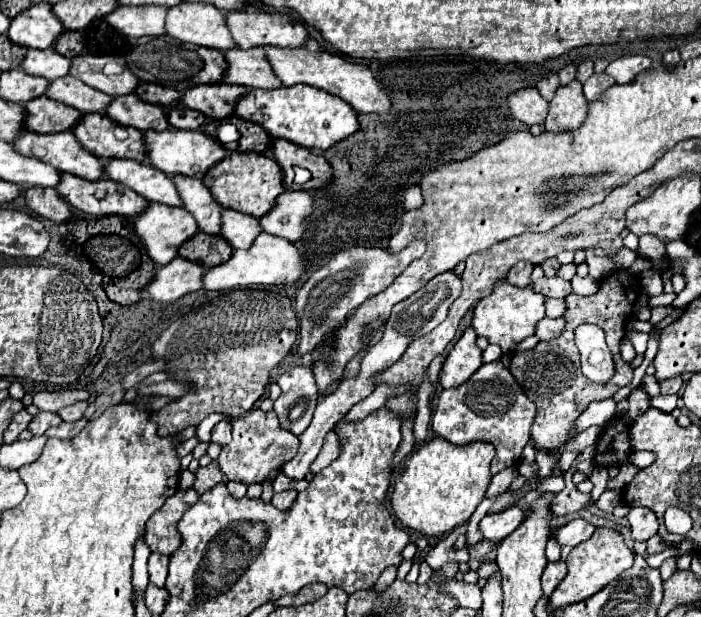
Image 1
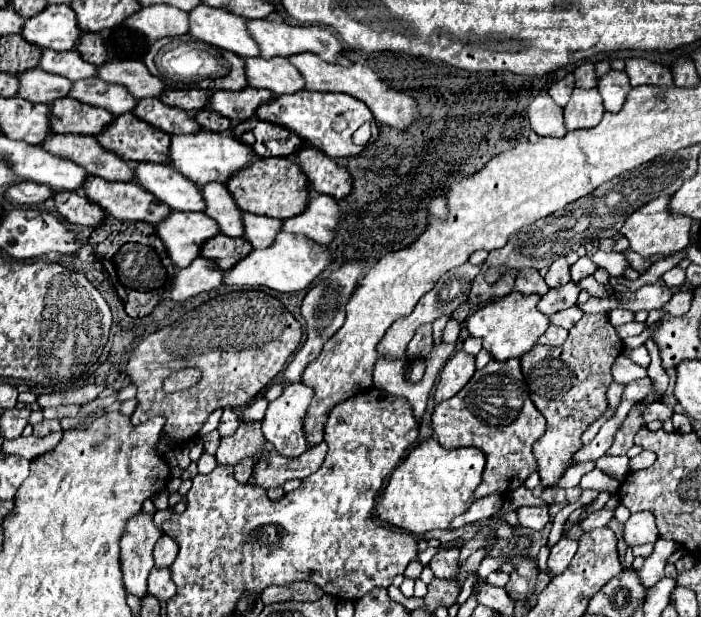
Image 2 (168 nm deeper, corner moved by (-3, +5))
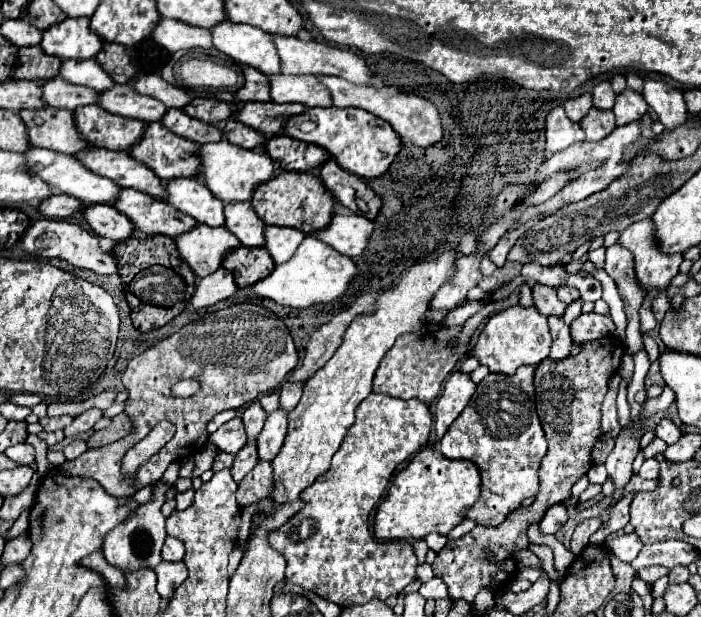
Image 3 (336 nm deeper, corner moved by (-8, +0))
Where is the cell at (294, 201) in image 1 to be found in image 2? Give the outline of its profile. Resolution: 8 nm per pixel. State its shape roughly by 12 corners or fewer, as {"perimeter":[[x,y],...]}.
{"perimeter":[[312,193],[306,211],[282,231],[320,245],[334,237],[342,213],[334,197]]}

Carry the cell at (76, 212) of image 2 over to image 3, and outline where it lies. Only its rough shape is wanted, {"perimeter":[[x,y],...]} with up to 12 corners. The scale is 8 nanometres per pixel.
{"perimeter":[[107,204],[83,208],[97,236],[123,242],[133,236],[131,220]]}

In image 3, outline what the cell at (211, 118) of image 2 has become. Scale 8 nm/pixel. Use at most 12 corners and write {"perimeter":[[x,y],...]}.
{"perimeter":[[235,118],[227,120],[225,138],[255,150],[267,138]]}

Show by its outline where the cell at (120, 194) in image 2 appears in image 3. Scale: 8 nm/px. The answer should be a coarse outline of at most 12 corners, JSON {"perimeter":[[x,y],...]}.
{"perimeter":[[131,188],[115,208],[147,236],[195,228],[191,216]]}

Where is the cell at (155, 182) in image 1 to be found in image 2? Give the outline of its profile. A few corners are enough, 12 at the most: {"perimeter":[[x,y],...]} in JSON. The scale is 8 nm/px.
{"perimeter":[[136,163],[134,181],[170,209],[204,211],[200,187],[168,163]]}

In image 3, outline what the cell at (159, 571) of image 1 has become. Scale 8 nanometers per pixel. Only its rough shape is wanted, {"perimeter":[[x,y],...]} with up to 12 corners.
{"perimeter":[[167,536],[163,560],[183,560],[185,546],[177,538]]}

